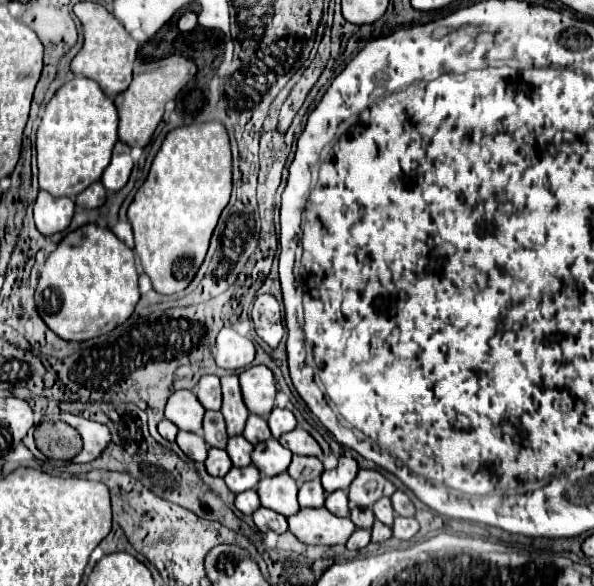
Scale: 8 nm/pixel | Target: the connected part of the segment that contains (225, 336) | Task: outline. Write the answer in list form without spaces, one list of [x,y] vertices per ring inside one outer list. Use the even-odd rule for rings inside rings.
[[[225,327],[217,335],[215,343],[215,361],[223,369],[245,369],[255,359],[255,345],[247,339],[235,333],[231,327]]]

